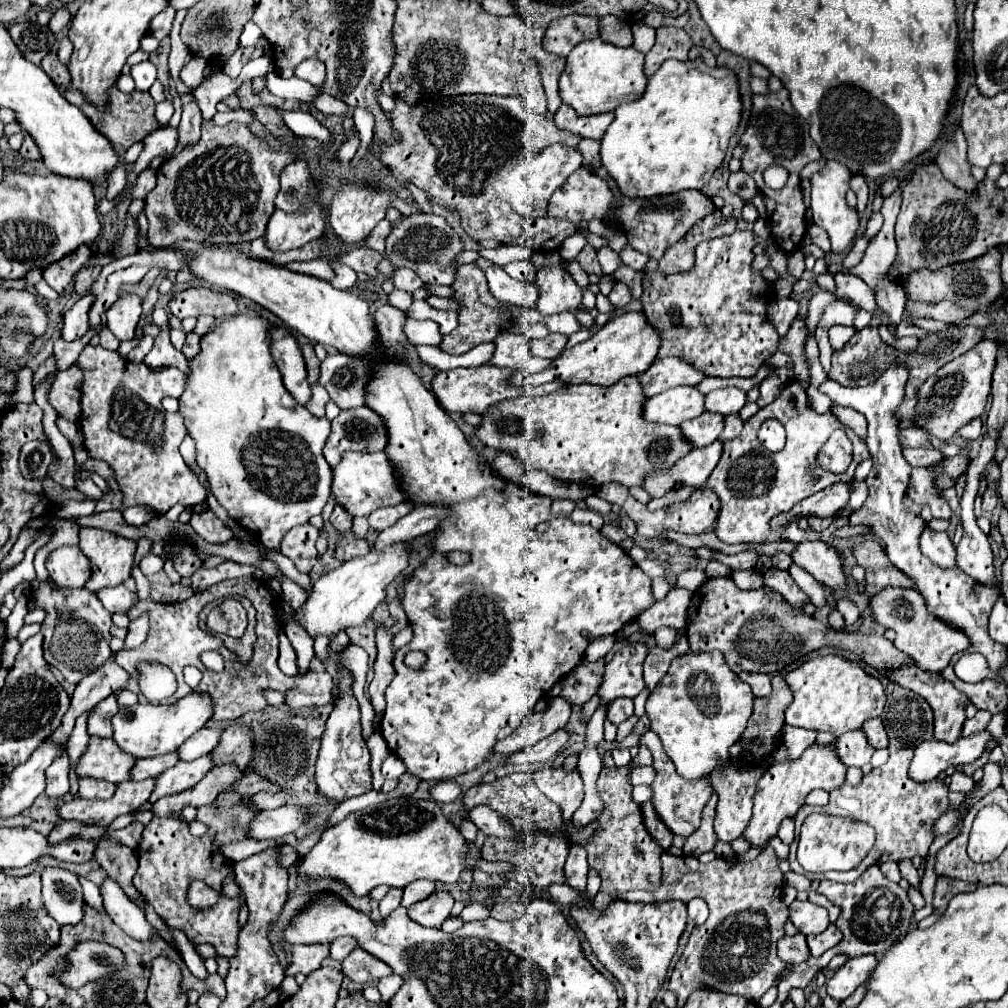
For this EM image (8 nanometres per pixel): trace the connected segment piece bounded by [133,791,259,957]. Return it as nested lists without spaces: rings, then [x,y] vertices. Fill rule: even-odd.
[[[223,791],[213,803],[199,807],[197,821],[207,825],[207,833],[203,837],[193,837],[185,823],[179,823],[169,817],[165,819],[155,817],[145,827],[143,841],[137,849],[139,869],[133,877],[133,885],[137,887],[137,891],[141,891],[147,897],[147,901],[155,907],[157,915],[165,919],[169,927],[181,929],[193,945],[211,943],[217,949],[217,955],[225,955],[225,957],[233,957],[237,951],[239,933],[237,911],[241,909],[241,905],[245,905],[245,895],[229,899],[223,893],[225,877],[235,875],[231,859],[223,855],[223,845],[231,841],[247,839],[245,830],[248,829],[251,819],[259,813],[259,809],[249,807],[249,803],[245,803],[250,801],[251,796],[242,796],[234,791]],[[193,881],[203,881],[211,889],[215,889],[219,893],[219,901],[213,907],[197,911],[197,907],[193,907],[187,897],[187,889]]]

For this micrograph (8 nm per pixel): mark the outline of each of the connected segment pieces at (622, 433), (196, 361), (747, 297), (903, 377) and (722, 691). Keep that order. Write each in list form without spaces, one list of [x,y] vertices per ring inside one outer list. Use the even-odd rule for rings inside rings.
[[[635,375],[619,379],[611,387],[601,385],[569,385],[561,391],[555,391],[545,397],[517,397],[505,403],[497,403],[489,415],[483,415],[483,423],[477,429],[477,437],[491,449],[505,449],[515,453],[527,469],[543,469],[555,479],[569,483],[587,483],[593,487],[605,483],[621,483],[625,487],[643,485],[645,475],[671,469],[679,459],[693,451],[689,439],[681,435],[681,429],[675,425],[651,423],[643,417],[645,395],[641,391],[641,381]]]
[[[231,315],[231,317],[225,317],[223,321],[219,321],[207,335],[201,337],[201,351],[193,357],[193,359],[187,359],[189,361],[189,375],[187,375],[187,381],[185,381],[185,391],[183,395],[179,397],[179,413],[183,415],[183,421],[185,421],[185,427],[187,427],[187,433],[195,439],[197,443],[197,463],[199,467],[207,473],[209,477],[209,485],[211,485],[211,491],[215,495],[215,499],[219,501],[219,505],[229,513],[231,519],[235,519],[243,529],[247,529],[249,533],[257,535],[255,539],[259,543],[263,543],[265,547],[269,549],[275,549],[281,539],[285,537],[287,531],[291,531],[293,527],[297,525],[303,525],[307,523],[311,517],[315,515],[321,515],[329,495],[331,495],[331,489],[329,489],[329,483],[331,483],[331,467],[329,463],[325,461],[323,457],[323,445],[329,437],[329,431],[331,431],[331,425],[329,425],[329,419],[317,419],[313,417],[305,407],[301,407],[291,395],[289,391],[283,387],[283,381],[281,381],[281,373],[275,365],[275,359],[271,355],[271,331],[269,327],[273,327],[267,319],[263,317],[251,317],[251,315]]]
[[[749,229],[735,231],[733,235],[699,243],[695,249],[695,265],[685,273],[663,275],[659,271],[645,269],[641,301],[643,301],[643,311],[649,323],[653,323],[663,335],[663,345],[659,351],[661,357],[673,355],[673,357],[685,359],[693,363],[693,367],[705,371],[705,375],[711,375],[711,377],[713,375],[751,377],[757,373],[763,361],[777,351],[779,335],[765,315],[767,301],[775,297],[775,291],[761,277],[761,273],[755,273],[751,269],[753,247],[755,247],[753,231]]]
[[[889,363],[887,369],[881,373],[881,377],[869,385],[869,387],[857,387],[853,389],[853,395],[849,395],[849,387],[843,387],[831,379],[827,379],[819,389],[837,405],[851,407],[867,417],[869,423],[869,435],[867,435],[867,447],[871,451],[873,469],[869,477],[865,479],[869,487],[869,497],[865,505],[851,515],[851,525],[865,525],[871,529],[873,535],[885,541],[889,561],[901,569],[907,577],[911,577],[917,585],[917,591],[925,597],[927,609],[941,617],[943,621],[965,629],[965,631],[987,631],[987,617],[993,607],[993,599],[997,599],[997,591],[989,591],[989,587],[981,587],[981,583],[973,583],[969,575],[965,575],[961,569],[945,571],[941,567],[935,567],[919,549],[919,535],[925,529],[923,517],[909,513],[903,507],[905,489],[909,483],[909,471],[911,465],[901,453],[899,445],[899,417],[897,409],[901,407],[905,399],[905,385],[909,379],[909,369],[905,363]]]
[[[721,651],[687,653],[671,661],[669,671],[649,695],[647,717],[683,779],[711,779],[713,771],[729,761],[729,747],[743,735],[753,715],[753,699],[751,687],[729,671]]]

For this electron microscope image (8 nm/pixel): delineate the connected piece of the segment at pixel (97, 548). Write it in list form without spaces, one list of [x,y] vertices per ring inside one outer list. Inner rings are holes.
[[[81,527],[79,541],[93,567],[93,575],[85,583],[89,591],[119,585],[131,575],[137,541],[97,527]]]

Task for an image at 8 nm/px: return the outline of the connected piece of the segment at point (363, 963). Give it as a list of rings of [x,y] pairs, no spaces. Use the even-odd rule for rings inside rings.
[[[353,949],[341,963],[341,971],[345,977],[349,977],[355,983],[371,983],[371,981],[379,981],[387,975],[391,975],[393,971],[381,963],[379,959],[373,959],[373,955],[361,951],[361,949]]]

